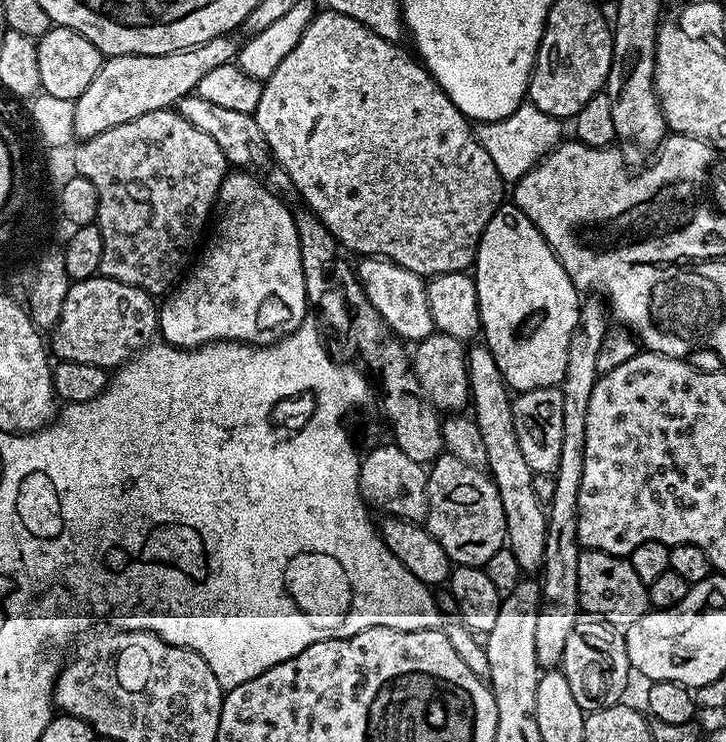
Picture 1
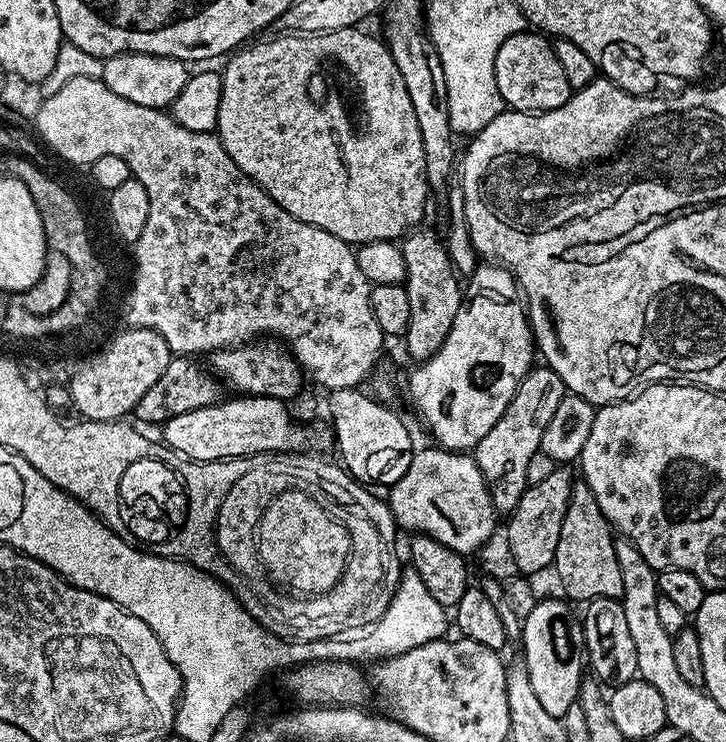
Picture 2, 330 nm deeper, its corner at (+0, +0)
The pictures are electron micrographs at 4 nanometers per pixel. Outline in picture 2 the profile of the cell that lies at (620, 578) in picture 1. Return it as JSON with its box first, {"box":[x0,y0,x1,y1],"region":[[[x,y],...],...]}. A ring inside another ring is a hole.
{"box":[555,482,624,602],"region":[[[583,482],[572,485],[570,504],[566,506],[566,518],[562,518],[562,534],[558,538],[555,572],[564,587],[563,595],[569,601],[587,602],[598,598],[620,600],[623,597],[624,583],[622,570],[618,570],[614,529],[602,514],[598,498],[594,498],[594,490],[590,490],[590,486]]]}

